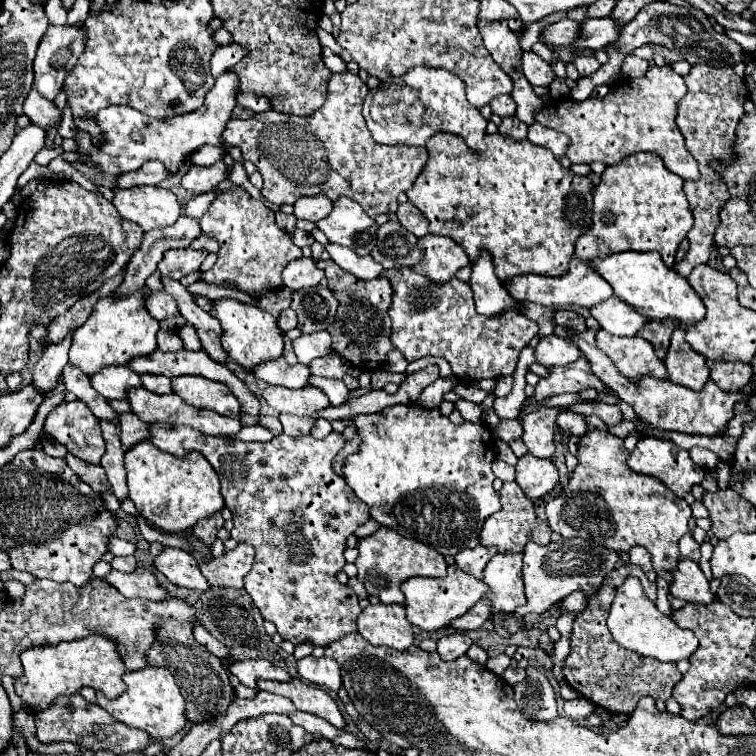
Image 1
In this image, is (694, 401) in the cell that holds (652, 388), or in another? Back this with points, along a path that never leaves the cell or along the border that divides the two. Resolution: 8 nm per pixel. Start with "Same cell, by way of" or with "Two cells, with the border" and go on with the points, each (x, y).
Same cell, by way of (687, 403)

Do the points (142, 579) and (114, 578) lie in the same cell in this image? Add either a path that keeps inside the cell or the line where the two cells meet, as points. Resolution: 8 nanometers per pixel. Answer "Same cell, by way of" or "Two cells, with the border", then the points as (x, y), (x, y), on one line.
Same cell, by way of (128, 579)

